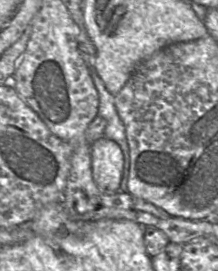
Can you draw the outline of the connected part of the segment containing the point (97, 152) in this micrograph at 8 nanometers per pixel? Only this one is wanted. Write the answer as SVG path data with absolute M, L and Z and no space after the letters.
M104 137L90 146L92 177L97 188L106 195L118 192L123 174L120 147Z

